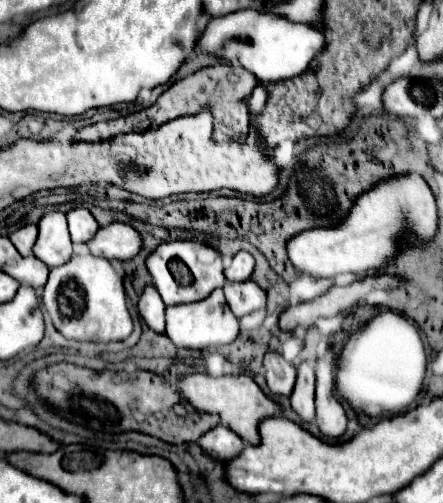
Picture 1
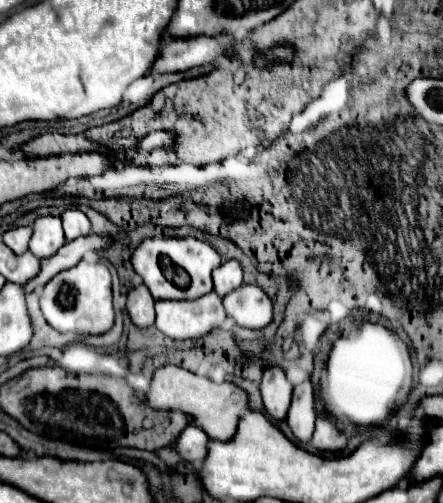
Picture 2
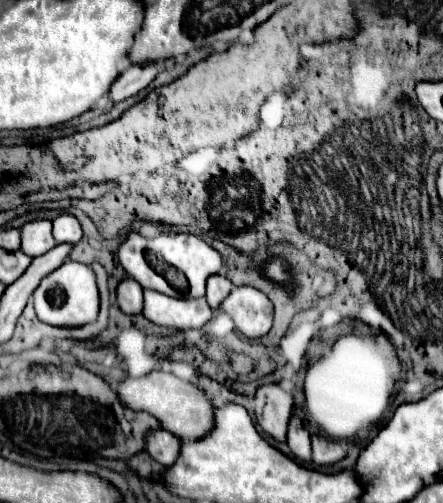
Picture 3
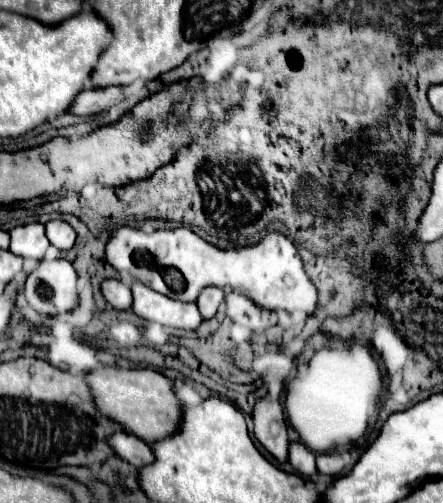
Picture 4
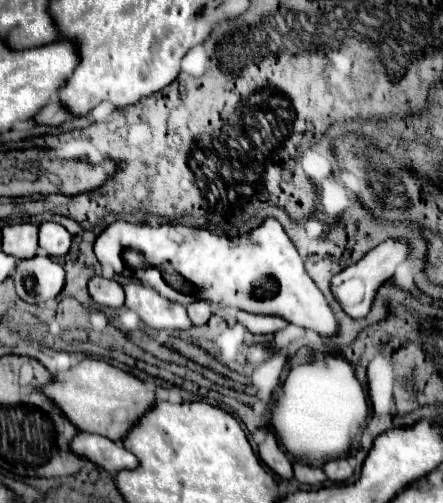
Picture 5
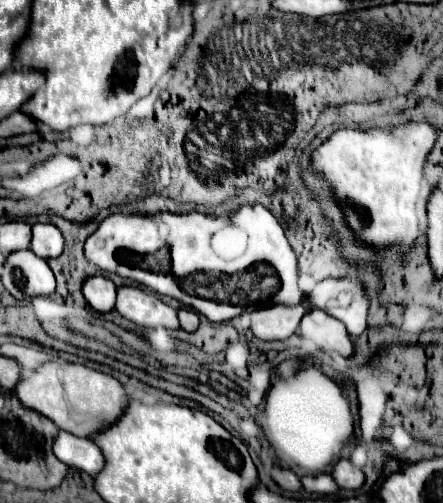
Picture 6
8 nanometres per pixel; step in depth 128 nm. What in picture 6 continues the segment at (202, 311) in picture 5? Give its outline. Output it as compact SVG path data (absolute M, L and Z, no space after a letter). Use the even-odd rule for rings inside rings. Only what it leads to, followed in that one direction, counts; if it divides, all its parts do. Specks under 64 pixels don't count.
M180 308L178 316L180 316L180 326L182 326L182 330L186 330L186 332L196 332L196 330L198 330L198 326L200 326L200 316L198 316L194 310L190 310L190 308Z

